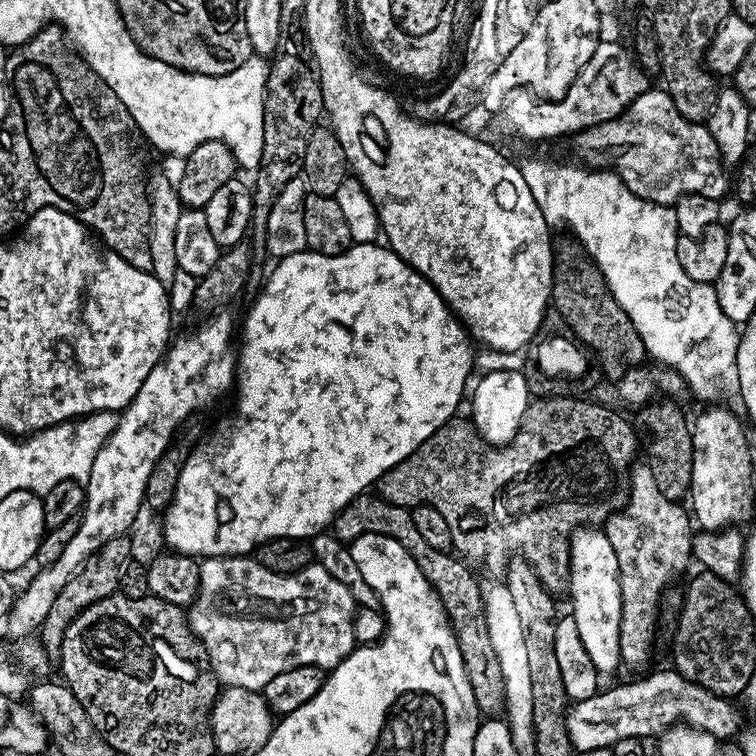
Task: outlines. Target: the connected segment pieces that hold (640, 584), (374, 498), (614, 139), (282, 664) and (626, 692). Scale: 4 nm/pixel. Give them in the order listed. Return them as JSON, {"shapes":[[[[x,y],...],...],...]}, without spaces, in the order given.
{"shapes":[[[[646,462],[633,463],[626,476],[626,491],[626,507],[609,516],[602,531],[610,538],[610,546],[614,546],[614,555],[618,558],[622,594],[620,663],[636,674],[652,652],[660,595],[668,579],[678,575],[687,566],[688,560],[690,564],[693,559],[694,524],[689,509],[683,503],[666,498],[662,490],[658,490],[654,474]]],[[[365,494],[354,497],[348,503],[347,509],[340,513],[338,520],[339,524],[341,523],[341,530],[349,532],[349,537],[352,538],[361,536],[367,532],[394,538],[408,551],[410,558],[414,558],[414,562],[418,562],[418,570],[422,570],[422,574],[430,582],[432,589],[438,594],[438,598],[442,602],[442,606],[448,615],[448,621],[454,630],[454,638],[458,642],[458,650],[462,650],[462,662],[466,670],[466,678],[470,678],[470,690],[474,690],[474,702],[480,707],[480,711],[485,717],[499,717],[504,711],[502,670],[498,667],[498,660],[494,658],[494,648],[490,643],[490,634],[486,634],[486,614],[484,613],[484,603],[482,602],[482,596],[480,594],[481,583],[478,579],[476,580],[475,574],[467,568],[469,565],[461,562],[455,555],[434,550],[434,546],[429,546],[422,539],[422,534],[418,534],[418,526],[414,526],[414,518],[412,517],[411,511],[407,508],[400,508],[396,504],[386,502],[379,494]]],[[[649,90],[643,92],[641,96],[634,101],[615,120],[607,120],[598,126],[590,126],[585,132],[579,133],[575,137],[576,152],[585,165],[591,166],[597,170],[607,166],[615,171],[617,176],[622,178],[622,182],[634,194],[638,194],[643,200],[649,200],[655,204],[675,205],[679,193],[685,196],[691,192],[702,194],[706,198],[714,198],[718,201],[725,199],[724,195],[730,192],[730,176],[726,171],[726,165],[720,158],[720,151],[710,134],[707,123],[693,122],[682,118],[666,90]]],[[[247,555],[242,556],[210,556],[199,561],[200,566],[200,586],[199,593],[192,601],[186,612],[186,624],[198,639],[204,643],[204,648],[208,651],[208,660],[210,671],[221,685],[230,688],[245,688],[251,692],[260,692],[266,686],[266,682],[270,682],[270,678],[278,678],[278,674],[282,674],[286,670],[294,670],[302,666],[310,666],[321,670],[331,670],[340,664],[353,648],[357,647],[354,636],[354,626],[352,625],[353,616],[356,614],[357,603],[351,596],[351,592],[342,582],[338,582],[330,573],[324,569],[321,564],[313,562],[307,564],[301,572],[294,574],[274,574],[270,570],[266,570],[266,566],[262,566],[255,558],[249,558]]],[[[674,668],[642,677],[637,677],[638,680],[634,682],[618,684],[606,692],[597,692],[588,699],[573,701],[569,705],[565,711],[565,724],[572,747],[577,753],[609,748],[622,738],[646,740],[648,736],[658,736],[673,724],[688,719],[688,712],[692,712],[688,704],[692,704],[692,688],[696,687],[696,683],[690,682]]]]}

